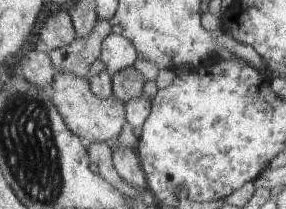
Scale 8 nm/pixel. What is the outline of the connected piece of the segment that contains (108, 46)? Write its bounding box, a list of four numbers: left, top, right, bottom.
[101,33,139,76]

